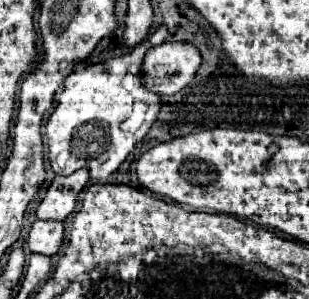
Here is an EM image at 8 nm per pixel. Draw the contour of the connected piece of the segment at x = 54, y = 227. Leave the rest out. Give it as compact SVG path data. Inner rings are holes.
M37 220L29 232L29 250L33 254L57 254L63 242L63 222L43 222Z

